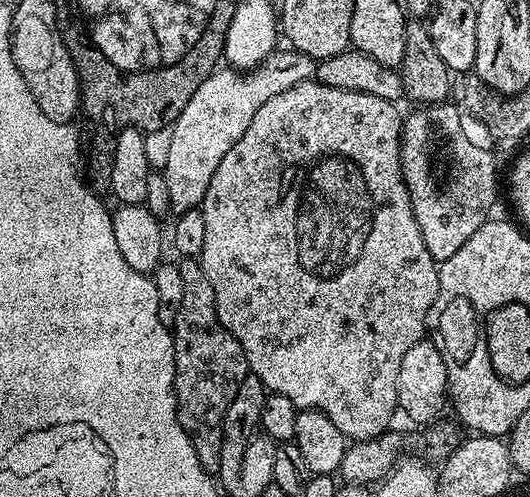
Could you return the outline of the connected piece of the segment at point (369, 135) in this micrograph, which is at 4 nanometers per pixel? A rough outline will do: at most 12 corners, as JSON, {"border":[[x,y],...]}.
{"border":[[314,78],[197,259],[250,375],[392,427],[439,264],[385,98]]}

